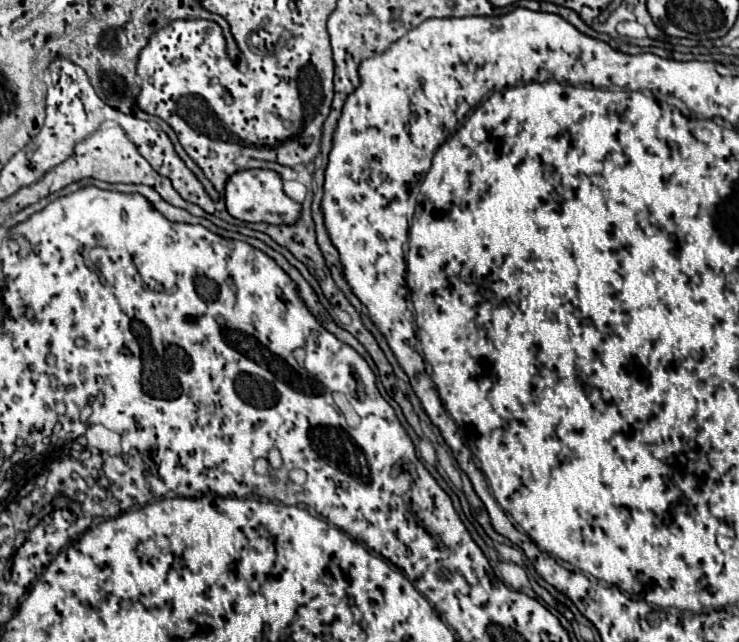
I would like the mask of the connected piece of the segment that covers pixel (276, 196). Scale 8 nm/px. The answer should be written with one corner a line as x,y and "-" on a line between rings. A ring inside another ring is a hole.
242,170
226,182
226,208
244,222
294,224
300,218
300,202
288,198
282,190
282,178
274,170

